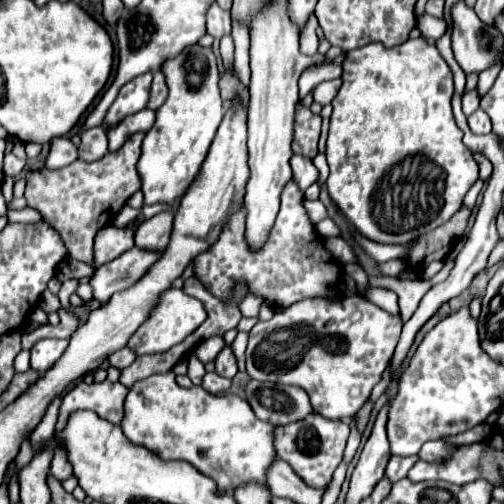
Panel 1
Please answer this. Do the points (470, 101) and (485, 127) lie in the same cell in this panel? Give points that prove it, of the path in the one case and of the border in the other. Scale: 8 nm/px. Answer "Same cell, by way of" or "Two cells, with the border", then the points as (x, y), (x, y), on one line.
Two cells, with the border (467, 117), (471, 116), (474, 112), (476, 112), (476, 110), (479, 109)

